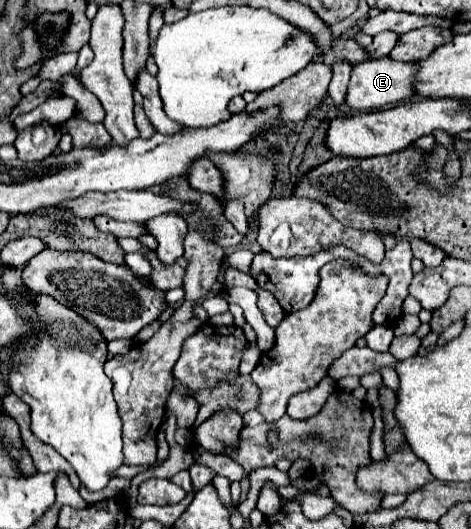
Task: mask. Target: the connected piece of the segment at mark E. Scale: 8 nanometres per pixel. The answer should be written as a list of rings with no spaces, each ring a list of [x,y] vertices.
[[[390,57],[358,63],[352,69],[348,91],[346,91],[346,101],[344,103],[350,109],[366,111],[366,109],[378,109],[378,107],[384,107],[388,103],[398,103],[402,99],[414,97],[414,87],[412,87],[414,75],[416,75],[416,65],[414,63],[394,61]]]

